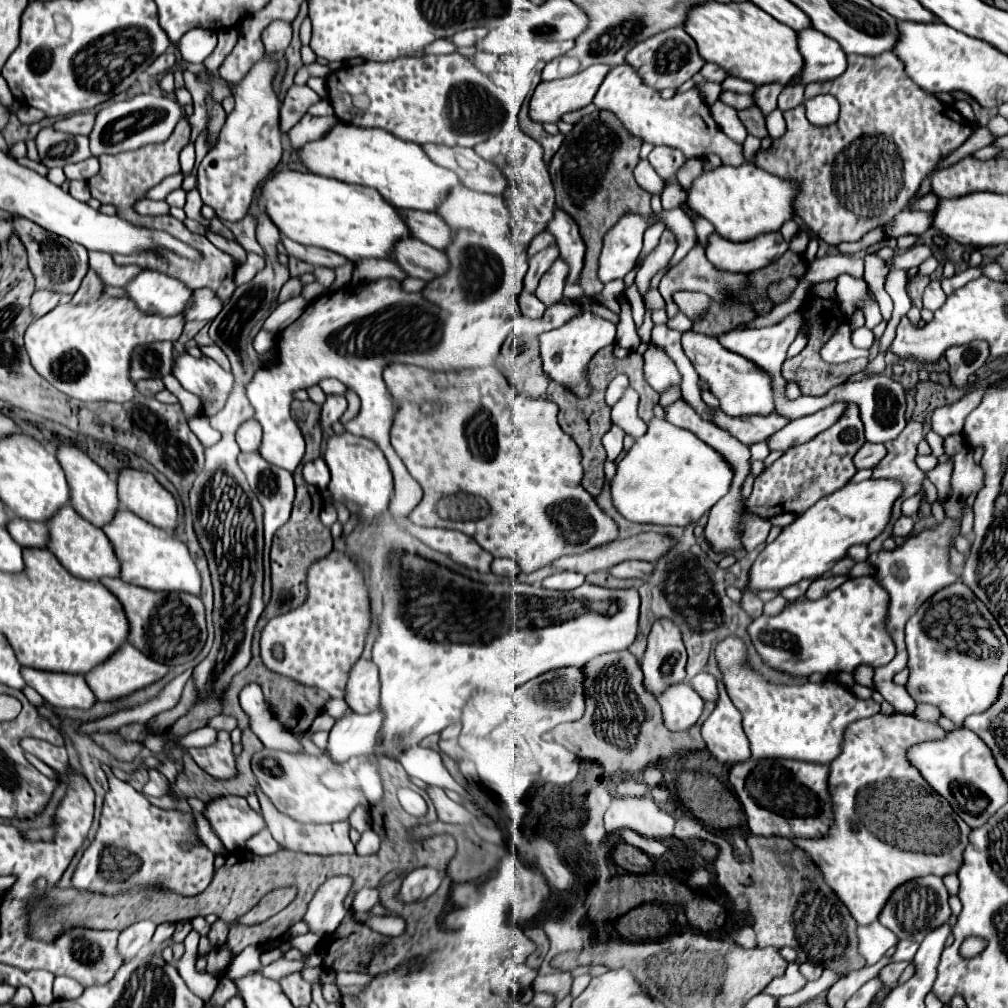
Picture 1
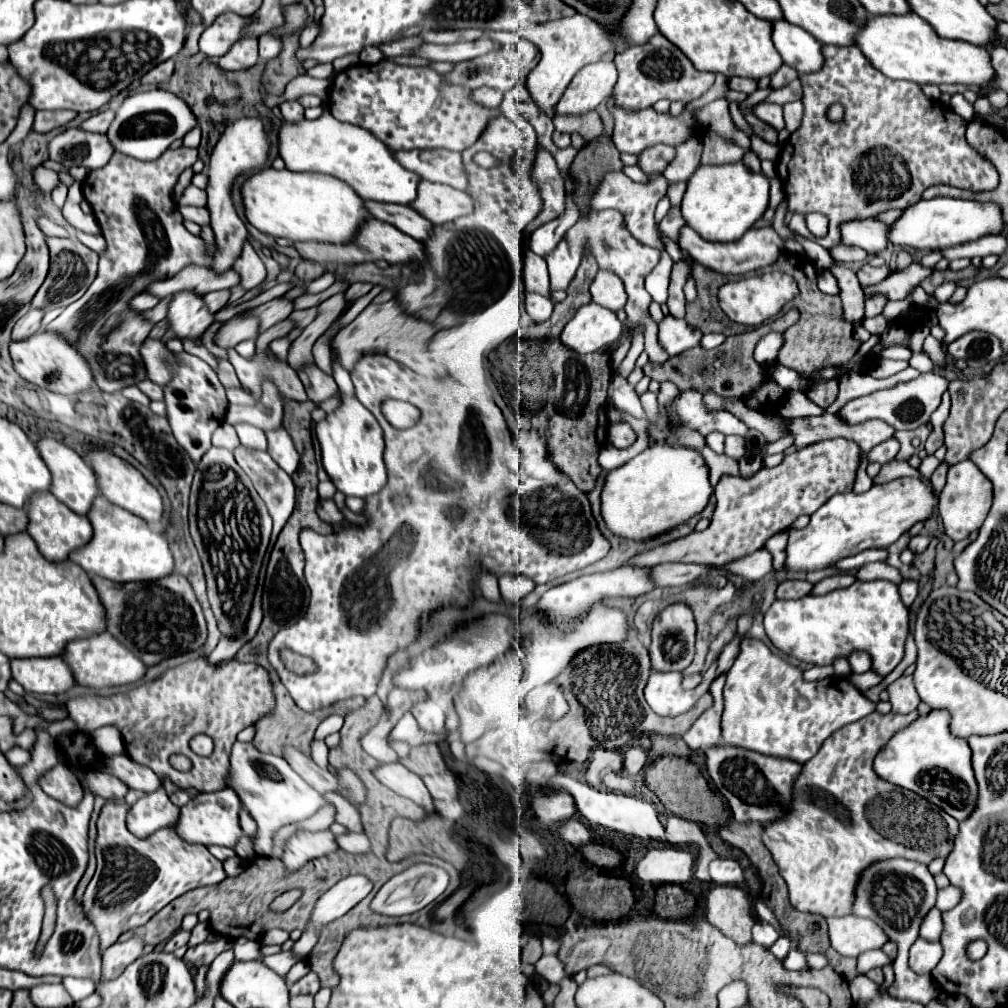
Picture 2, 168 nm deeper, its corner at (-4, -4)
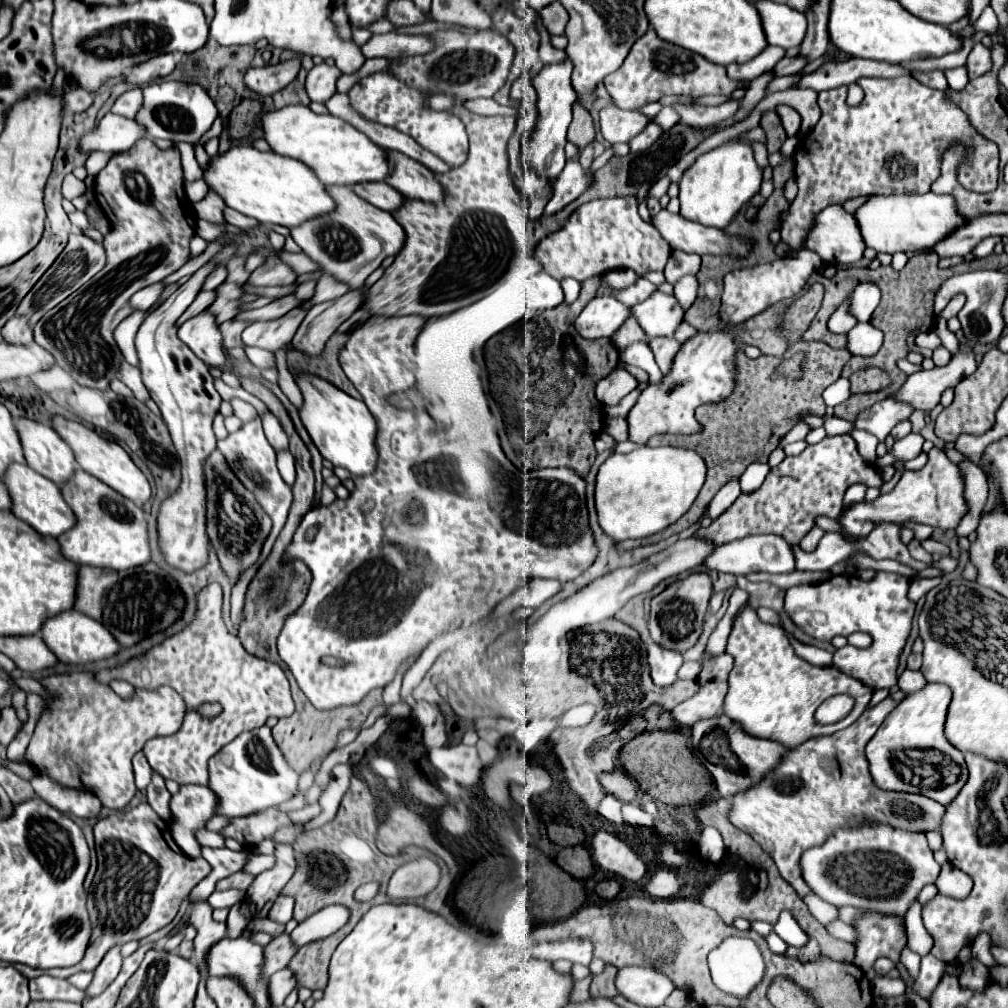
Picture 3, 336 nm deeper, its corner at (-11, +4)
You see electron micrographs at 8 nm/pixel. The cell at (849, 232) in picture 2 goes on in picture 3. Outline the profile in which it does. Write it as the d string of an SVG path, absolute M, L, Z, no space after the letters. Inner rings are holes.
M833 204L821 210L803 242L807 250L819 254L825 264L847 266L863 258L865 246L861 246L861 234L857 232L857 220L845 212L843 206Z

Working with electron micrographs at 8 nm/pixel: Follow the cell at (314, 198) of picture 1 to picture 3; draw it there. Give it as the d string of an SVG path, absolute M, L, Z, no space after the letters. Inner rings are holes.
M233 146L225 154L217 154L203 170L203 180L225 206L259 220L261 224L281 224L293 228L313 216L333 210L333 200L325 184L299 160L279 156L275 152L261 152L253 146Z

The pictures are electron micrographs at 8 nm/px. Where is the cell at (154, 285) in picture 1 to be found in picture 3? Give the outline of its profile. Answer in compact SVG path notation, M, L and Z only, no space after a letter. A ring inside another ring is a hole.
M201 312L187 320L179 326L179 338L209 368L221 368L225 364L221 332L213 320L213 314Z

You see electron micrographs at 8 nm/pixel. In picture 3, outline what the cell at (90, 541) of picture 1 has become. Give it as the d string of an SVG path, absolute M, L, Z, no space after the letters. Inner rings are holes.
M11 464L5 474L1 476L1 482L7 486L9 498L11 498L11 512L27 522L29 526L33 526L39 534L43 536L53 536L57 538L59 534L67 532L73 524L75 524L75 516L71 512L71 508L65 504L61 490L55 482L49 482L47 478L39 476L35 470L31 470L25 464Z

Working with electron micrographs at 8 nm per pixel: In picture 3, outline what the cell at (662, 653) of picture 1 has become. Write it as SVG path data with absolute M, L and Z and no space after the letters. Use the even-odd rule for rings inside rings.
M695 572L683 580L671 582L661 594L657 594L651 600L651 618L649 618L651 638L669 650L685 652L687 648L691 648L701 634L703 616L707 612L711 594L713 594L711 576L705 572Z

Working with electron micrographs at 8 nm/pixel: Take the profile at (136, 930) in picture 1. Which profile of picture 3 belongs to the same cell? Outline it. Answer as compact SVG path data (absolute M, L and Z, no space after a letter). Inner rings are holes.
M121 946L111 948L111 950L105 954L105 958L101 960L101 964L93 970L93 982L91 982L91 984L87 986L87 990L85 990L85 996L87 996L87 998L99 996L99 994L117 978L119 970L121 970L121 962L123 962L123 958L121 958L121 954L119 954L119 948L121 948Z

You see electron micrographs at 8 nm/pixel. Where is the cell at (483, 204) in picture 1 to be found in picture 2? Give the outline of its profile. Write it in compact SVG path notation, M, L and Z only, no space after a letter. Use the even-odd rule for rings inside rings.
M422 180L422 184L418 186L418 200L414 200L412 204L416 212L438 226L470 214L476 206L478 202L466 192L428 180Z

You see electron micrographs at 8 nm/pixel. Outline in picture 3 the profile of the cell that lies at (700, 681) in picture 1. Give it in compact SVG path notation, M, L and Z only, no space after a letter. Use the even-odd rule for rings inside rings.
M683 662L683 666L679 668L679 672L677 672L677 676L679 678L697 678L697 674L699 674L699 670L701 670L701 664L699 662Z

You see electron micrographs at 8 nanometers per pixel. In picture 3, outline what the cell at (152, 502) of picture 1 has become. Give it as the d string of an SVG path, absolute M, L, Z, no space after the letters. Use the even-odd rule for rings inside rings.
M51 416L51 428L59 434L59 438L63 438L69 444L69 448L75 454L75 460L77 460L79 468L83 468L91 476L99 478L101 482L105 482L107 486L111 486L113 490L117 490L119 494L123 494L125 498L135 502L137 506L145 504L151 498L151 486L149 486L147 478L143 476L143 472L133 464L129 454L117 442L105 440L99 434L95 434L93 430L85 428L83 424L67 420L63 416Z

